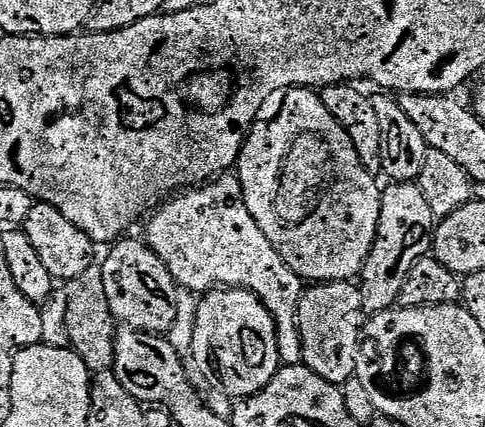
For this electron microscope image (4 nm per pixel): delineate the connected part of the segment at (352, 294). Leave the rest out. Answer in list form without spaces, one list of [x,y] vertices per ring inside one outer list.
[[[346,281],[312,283],[307,288],[296,305],[295,328],[300,335],[302,364],[319,380],[335,387],[342,384],[352,373],[352,352],[356,349],[356,332],[359,329],[361,332],[362,329],[362,310],[358,293]]]

